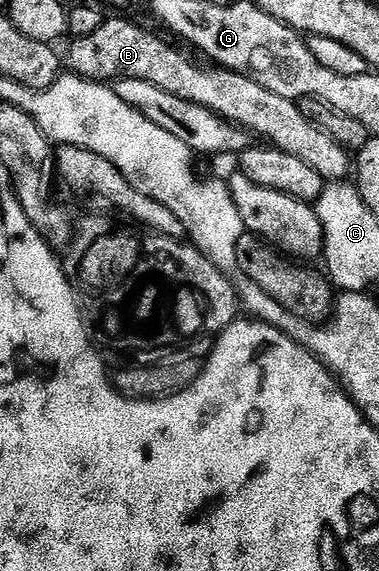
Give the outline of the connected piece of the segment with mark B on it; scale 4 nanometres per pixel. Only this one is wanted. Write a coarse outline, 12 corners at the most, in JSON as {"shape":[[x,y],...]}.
{"shape":[[128,20],[69,44],[84,80],[142,78],[265,136],[326,182],[349,149],[237,72],[198,68]]}

